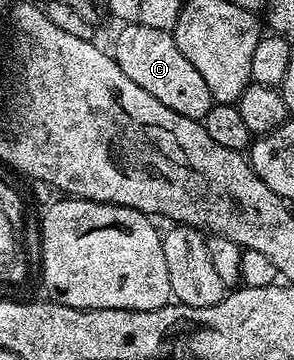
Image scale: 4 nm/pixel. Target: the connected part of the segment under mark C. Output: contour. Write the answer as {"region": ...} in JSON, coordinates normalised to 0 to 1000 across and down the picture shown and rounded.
{"region":[[[476,61],[435,64],[388,108],[381,150],[395,181],[422,192],[422,214],[463,225],[490,258],[517,258],[544,292],[571,292],[585,314],[612,314],[643,331],[677,336],[701,328],[707,303],[731,292],[721,258],[707,258],[707,236],[694,236],[694,214],[667,203],[653,169],[612,147],[588,94],[544,81],[507,78]]]}

